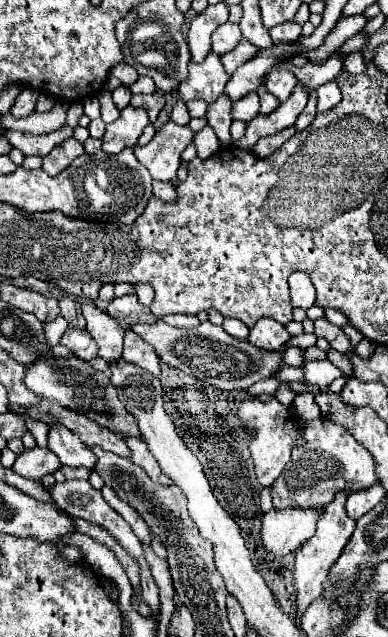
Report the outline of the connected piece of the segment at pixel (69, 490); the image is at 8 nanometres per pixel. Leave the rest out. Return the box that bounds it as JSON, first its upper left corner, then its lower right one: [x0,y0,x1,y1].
[50,480,160,612]

